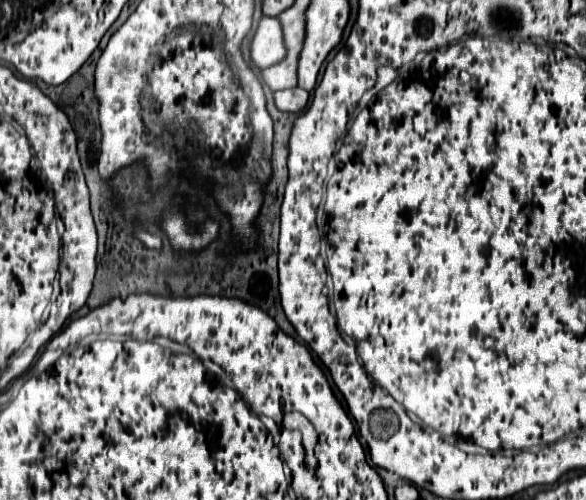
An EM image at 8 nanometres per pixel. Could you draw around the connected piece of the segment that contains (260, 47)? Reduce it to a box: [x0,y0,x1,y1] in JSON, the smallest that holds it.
[251,16,287,68]

